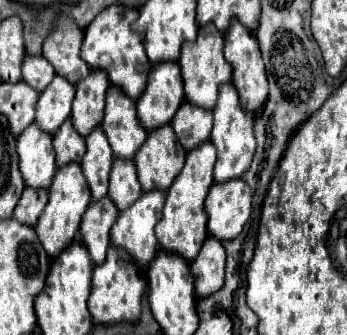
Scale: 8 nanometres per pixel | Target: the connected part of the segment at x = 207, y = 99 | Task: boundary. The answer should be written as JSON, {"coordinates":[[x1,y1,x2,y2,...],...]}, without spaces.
{"coordinates":[[212,23,200,27,198,39,194,43,182,45,178,65,182,69,186,101,192,101,192,105,202,109,214,109,220,85,232,81,232,67,224,59,224,35]]}

